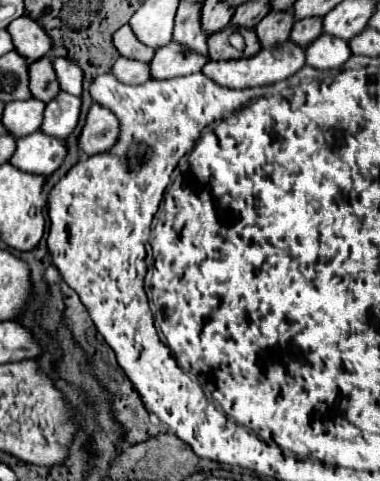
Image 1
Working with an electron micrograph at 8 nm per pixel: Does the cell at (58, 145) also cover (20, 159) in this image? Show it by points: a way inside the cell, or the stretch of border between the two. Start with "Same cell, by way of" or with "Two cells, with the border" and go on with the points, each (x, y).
Same cell, by way of (32, 157)

